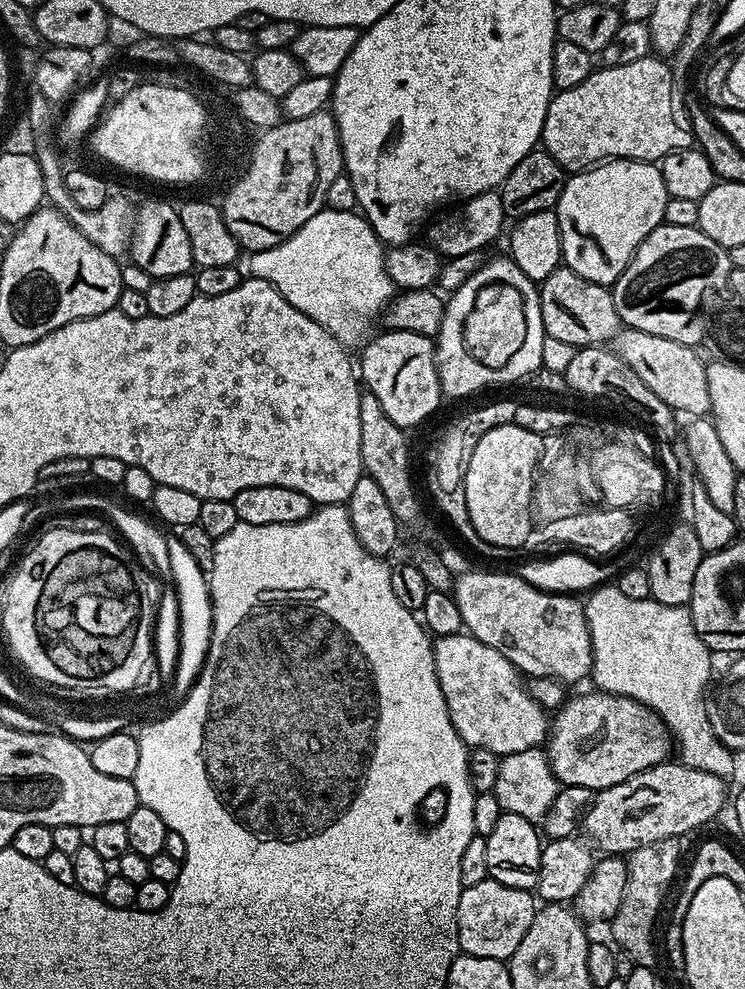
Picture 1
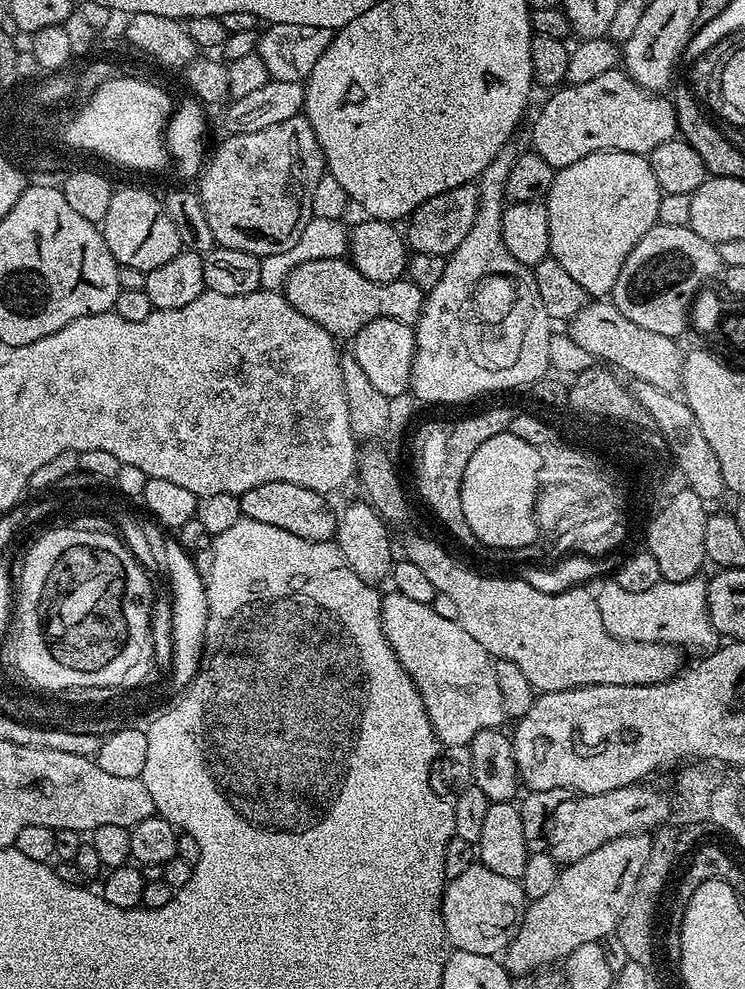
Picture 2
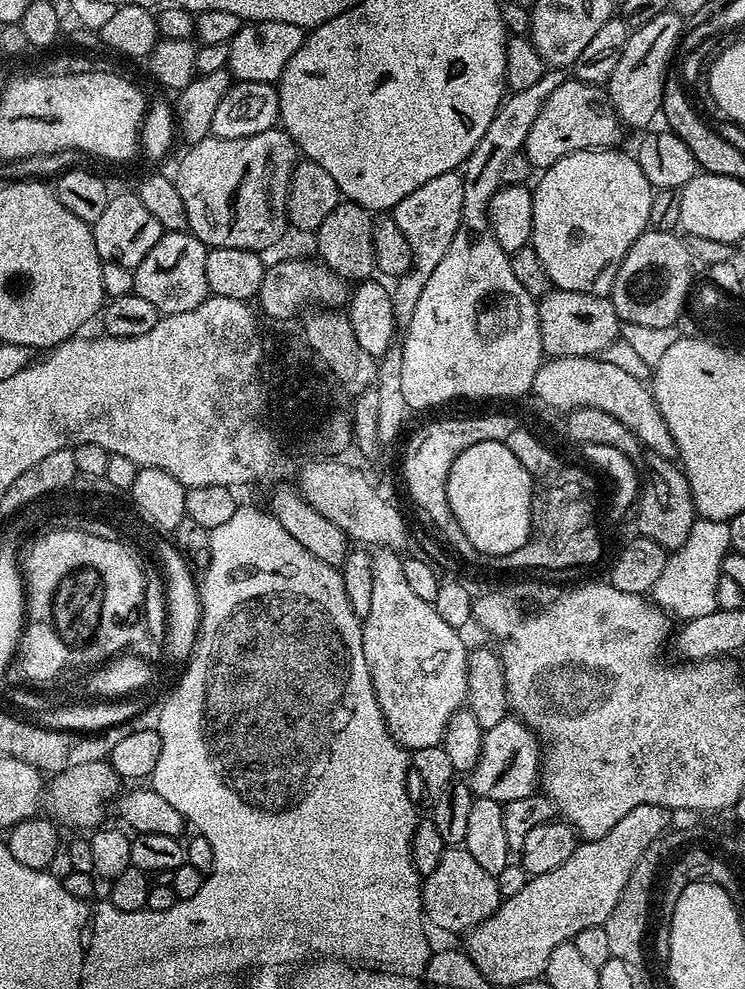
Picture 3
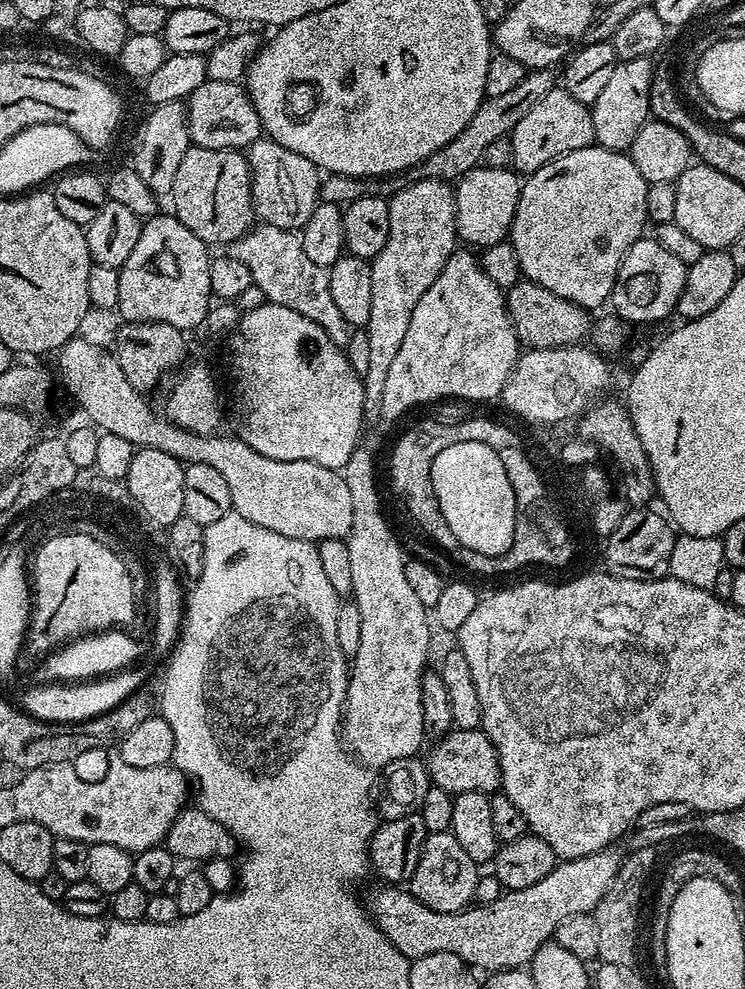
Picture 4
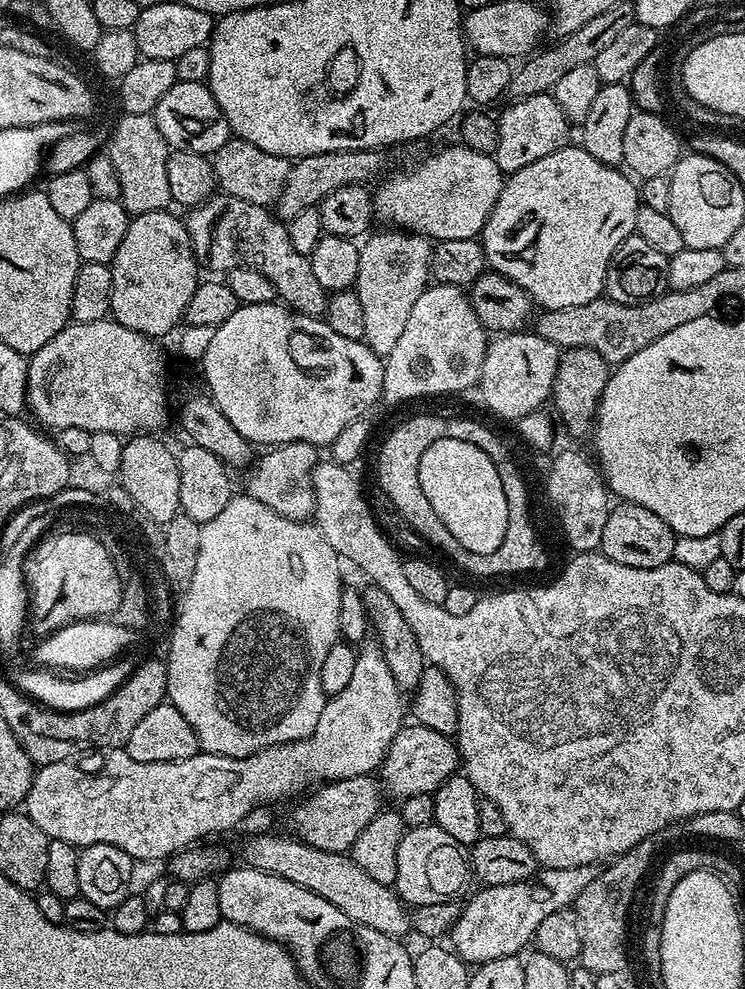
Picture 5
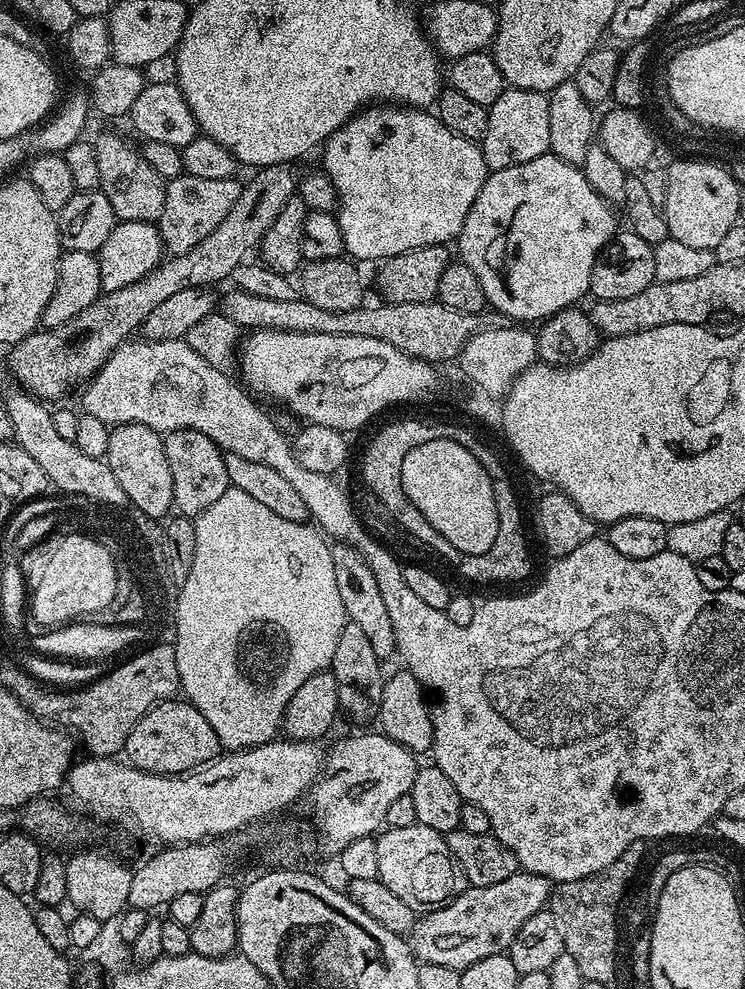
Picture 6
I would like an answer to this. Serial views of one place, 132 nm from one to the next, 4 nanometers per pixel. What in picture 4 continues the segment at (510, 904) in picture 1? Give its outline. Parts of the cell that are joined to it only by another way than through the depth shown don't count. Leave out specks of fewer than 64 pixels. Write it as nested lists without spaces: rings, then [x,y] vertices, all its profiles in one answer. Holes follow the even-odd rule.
[[[451,831],[430,832],[424,840],[424,849],[420,852],[418,866],[412,875],[410,891],[422,903],[430,906],[430,910],[463,912],[476,899],[476,887],[481,875],[474,858],[470,858],[470,854],[458,846],[458,838],[454,838]]]

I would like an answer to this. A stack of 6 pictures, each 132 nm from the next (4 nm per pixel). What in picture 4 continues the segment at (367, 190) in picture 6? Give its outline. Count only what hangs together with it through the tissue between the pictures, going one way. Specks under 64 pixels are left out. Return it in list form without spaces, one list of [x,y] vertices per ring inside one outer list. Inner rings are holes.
[[[472,168],[455,181],[454,189],[456,196],[456,235],[465,245],[475,246],[477,249],[485,250],[509,239],[514,214],[518,210],[518,198],[520,197],[521,177],[512,168]]]

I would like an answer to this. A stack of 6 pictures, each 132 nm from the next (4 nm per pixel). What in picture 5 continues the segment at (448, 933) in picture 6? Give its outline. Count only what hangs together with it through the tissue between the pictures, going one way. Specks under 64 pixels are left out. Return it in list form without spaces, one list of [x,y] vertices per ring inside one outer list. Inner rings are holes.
[[[599,863],[577,868],[544,868],[538,878],[514,882],[510,886],[481,887],[481,892],[477,896],[469,895],[468,904],[466,900],[461,907],[458,922],[454,922],[450,933],[451,947],[461,960],[472,966],[523,953],[533,943],[538,926],[550,914],[572,908],[578,894],[598,878],[601,870]]]

